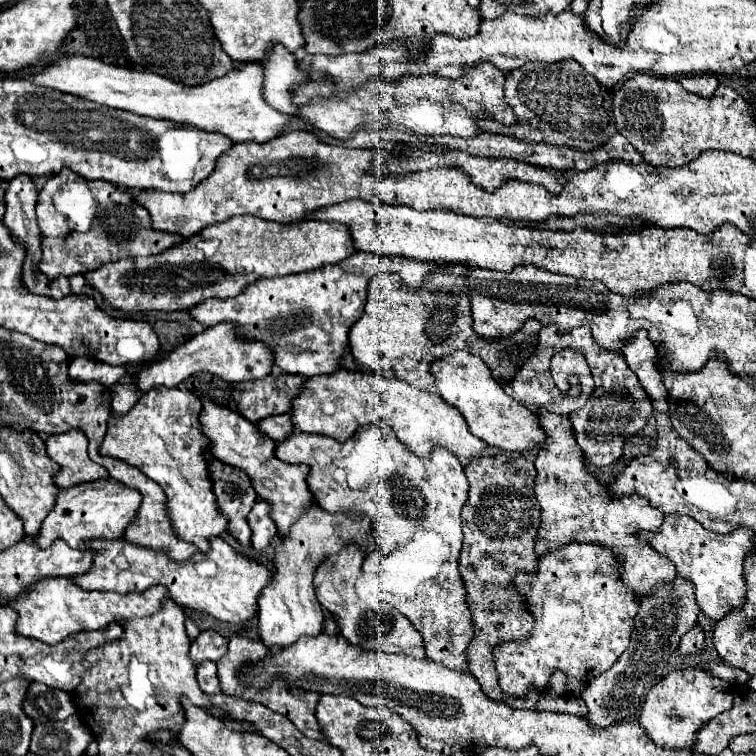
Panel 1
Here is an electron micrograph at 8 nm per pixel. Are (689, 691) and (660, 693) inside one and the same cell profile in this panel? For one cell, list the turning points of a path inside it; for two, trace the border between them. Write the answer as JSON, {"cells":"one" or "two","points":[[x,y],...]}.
{"cells":"one","points":[[672,695]]}

